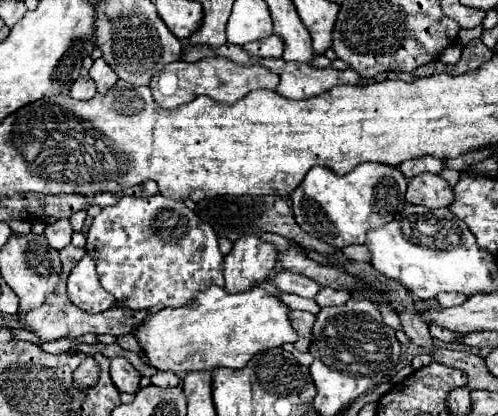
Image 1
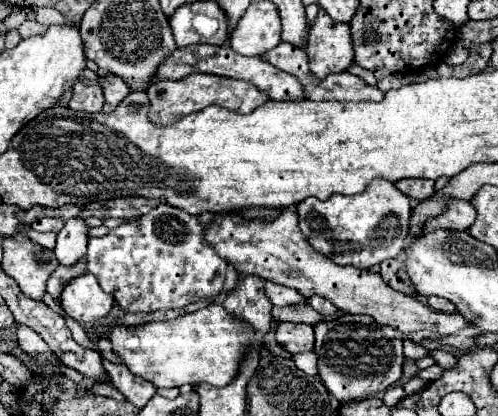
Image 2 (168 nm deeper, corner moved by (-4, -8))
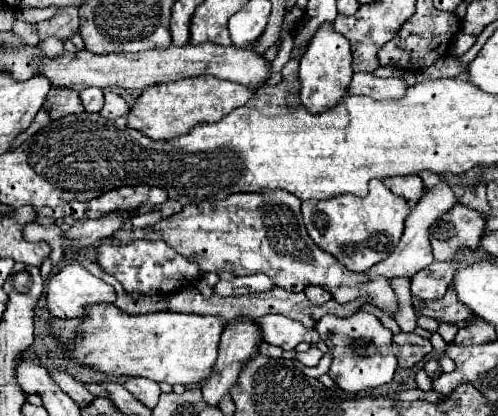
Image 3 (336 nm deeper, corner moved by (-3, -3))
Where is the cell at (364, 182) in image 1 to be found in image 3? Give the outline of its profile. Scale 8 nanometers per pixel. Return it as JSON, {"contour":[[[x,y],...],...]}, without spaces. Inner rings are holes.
{"contour":[[[380,179],[370,181],[370,191],[366,197],[338,195],[328,201],[302,201],[304,225],[312,241],[320,249],[332,253],[350,271],[366,271],[378,261],[386,259],[402,237],[404,219],[408,213],[408,201],[394,195]]]}

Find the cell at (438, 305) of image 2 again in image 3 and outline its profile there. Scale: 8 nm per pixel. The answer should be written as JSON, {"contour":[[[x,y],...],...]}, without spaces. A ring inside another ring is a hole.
{"contour":[[[434,261],[430,267],[420,269],[412,277],[412,295],[418,295],[424,301],[442,299],[454,271],[456,271],[456,263],[438,263],[438,261]]]}

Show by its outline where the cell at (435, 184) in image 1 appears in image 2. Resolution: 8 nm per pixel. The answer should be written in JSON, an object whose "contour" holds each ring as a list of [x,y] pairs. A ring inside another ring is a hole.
{"contour":[[[451,200],[449,202],[449,208],[427,222],[425,226],[425,232],[433,232],[433,230],[439,230],[439,228],[449,228],[449,230],[469,230],[469,226],[473,224],[475,220],[475,208],[471,202],[463,202],[463,200]]]}

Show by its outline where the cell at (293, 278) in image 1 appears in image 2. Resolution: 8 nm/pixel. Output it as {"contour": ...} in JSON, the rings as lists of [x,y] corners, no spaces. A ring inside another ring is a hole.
{"contour":[[[265,282],[265,294],[267,298],[275,304],[275,306],[285,306],[285,304],[299,304],[301,300],[305,300],[299,292],[293,292],[281,284],[273,284],[273,282]]]}

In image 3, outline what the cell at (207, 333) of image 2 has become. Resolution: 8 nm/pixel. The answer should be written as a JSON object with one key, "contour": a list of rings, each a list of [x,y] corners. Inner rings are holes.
{"contour":[[[92,305],[86,309],[86,321],[80,325],[80,339],[70,347],[72,357],[80,363],[90,365],[102,373],[124,377],[148,377],[156,383],[182,383],[182,385],[198,385],[206,381],[216,365],[218,357],[218,341],[222,333],[220,315],[184,315],[184,313],[148,313],[148,315],[126,315],[114,305]]]}

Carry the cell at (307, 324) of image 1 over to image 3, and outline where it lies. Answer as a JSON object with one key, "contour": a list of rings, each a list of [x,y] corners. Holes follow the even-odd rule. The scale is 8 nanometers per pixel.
{"contour":[[[264,315],[260,321],[264,341],[278,345],[284,351],[292,351],[298,343],[316,345],[320,341],[316,329],[306,329],[300,321],[286,319],[284,315]]]}

